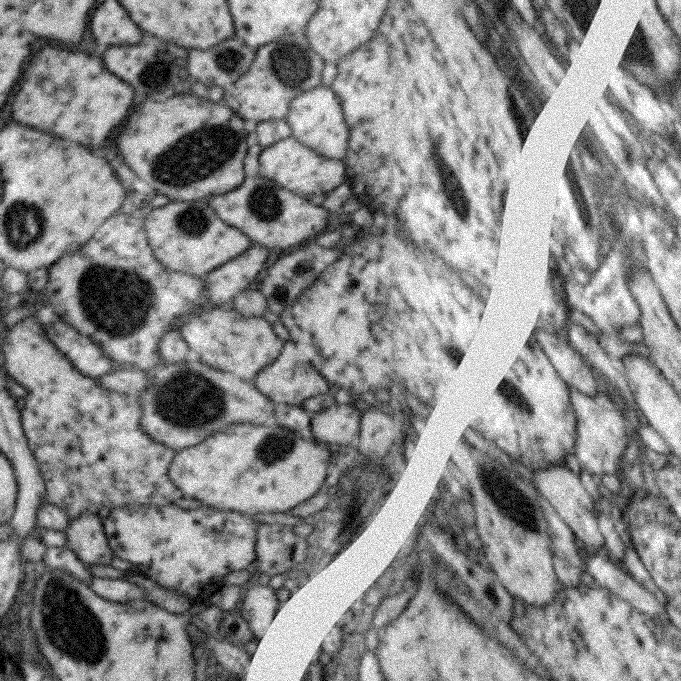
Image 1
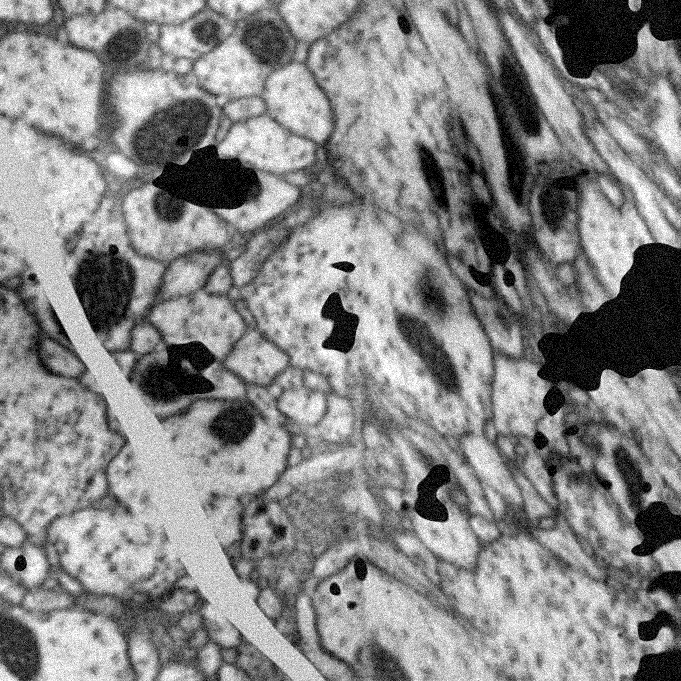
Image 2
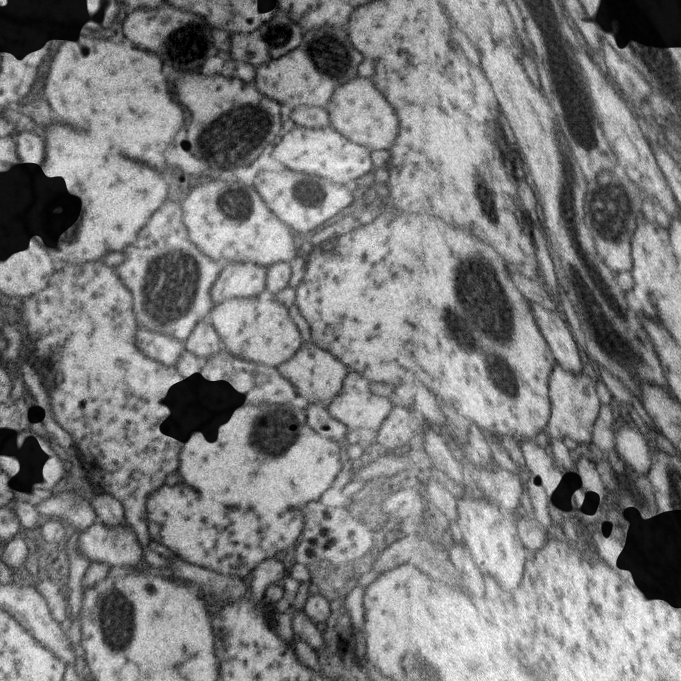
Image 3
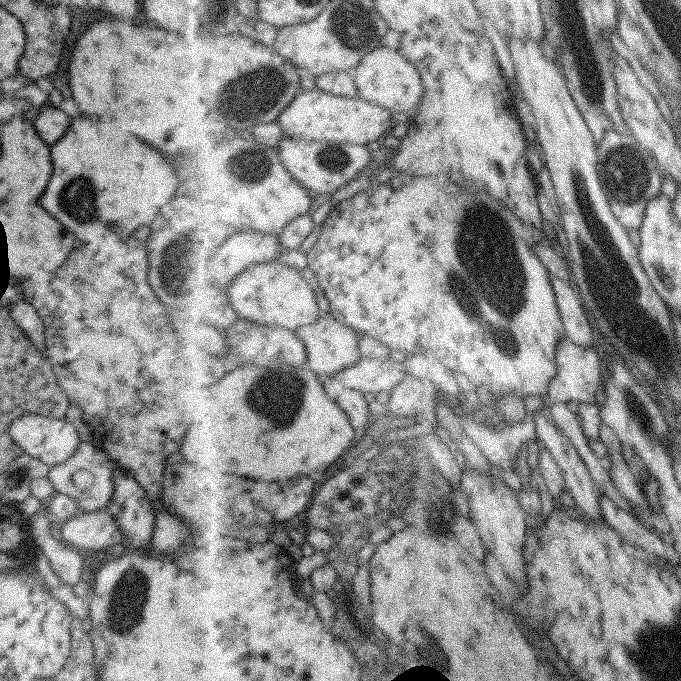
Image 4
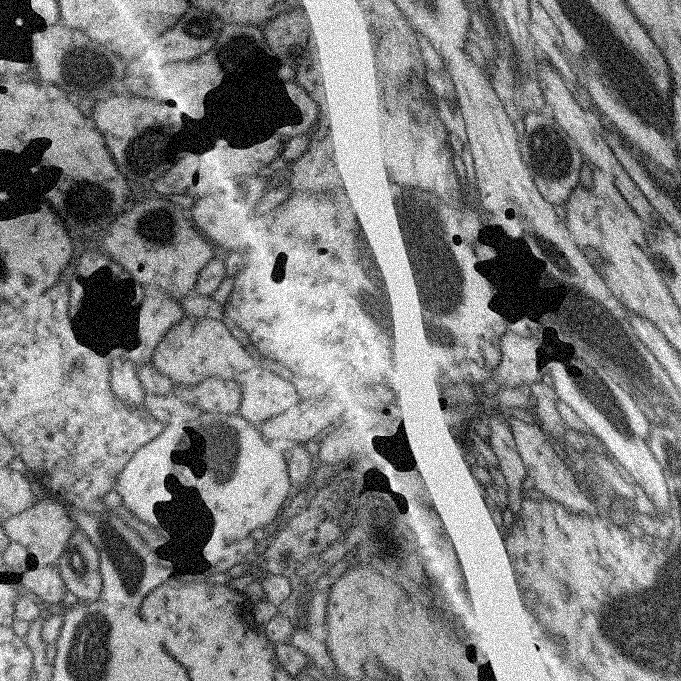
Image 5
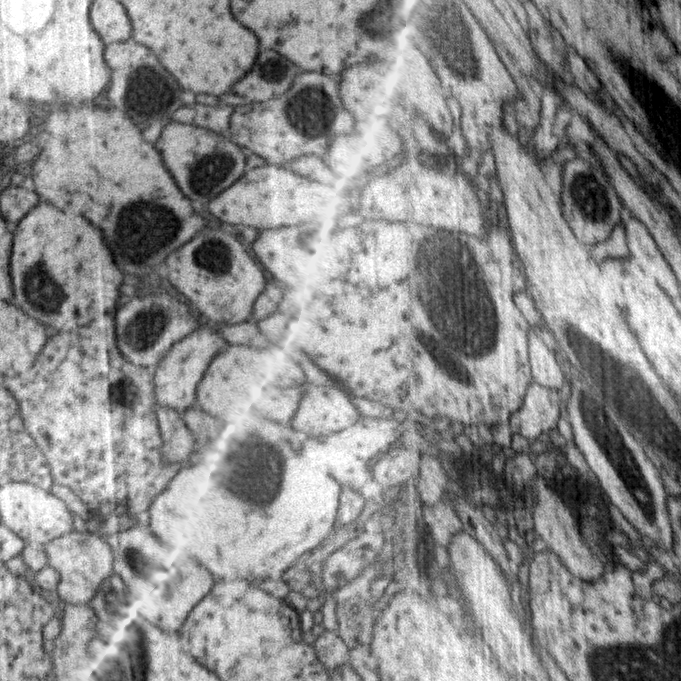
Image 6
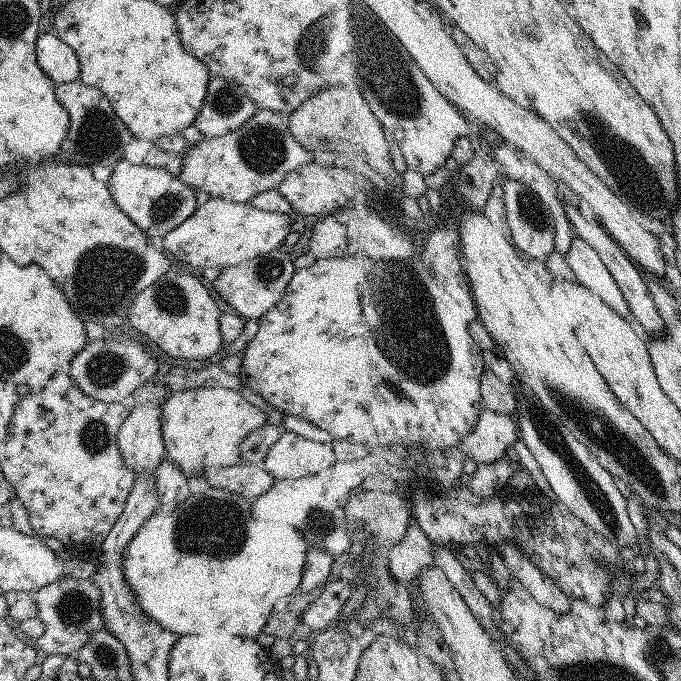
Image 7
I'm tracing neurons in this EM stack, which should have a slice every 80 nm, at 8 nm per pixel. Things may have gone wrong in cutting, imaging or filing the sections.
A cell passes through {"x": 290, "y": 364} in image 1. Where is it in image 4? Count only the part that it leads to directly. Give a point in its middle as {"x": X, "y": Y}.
{"x": 331, "y": 347}

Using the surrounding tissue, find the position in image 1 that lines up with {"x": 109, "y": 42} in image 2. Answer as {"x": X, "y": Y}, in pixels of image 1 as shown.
{"x": 144, "y": 71}

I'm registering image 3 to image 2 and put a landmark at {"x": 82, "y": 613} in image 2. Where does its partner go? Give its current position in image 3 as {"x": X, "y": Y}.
{"x": 170, "y": 581}

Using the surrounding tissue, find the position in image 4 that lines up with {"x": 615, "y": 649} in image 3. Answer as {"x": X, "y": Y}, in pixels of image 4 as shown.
{"x": 619, "y": 619}

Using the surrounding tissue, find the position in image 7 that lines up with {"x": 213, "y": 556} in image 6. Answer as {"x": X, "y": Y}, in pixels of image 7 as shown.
{"x": 188, "y": 607}

